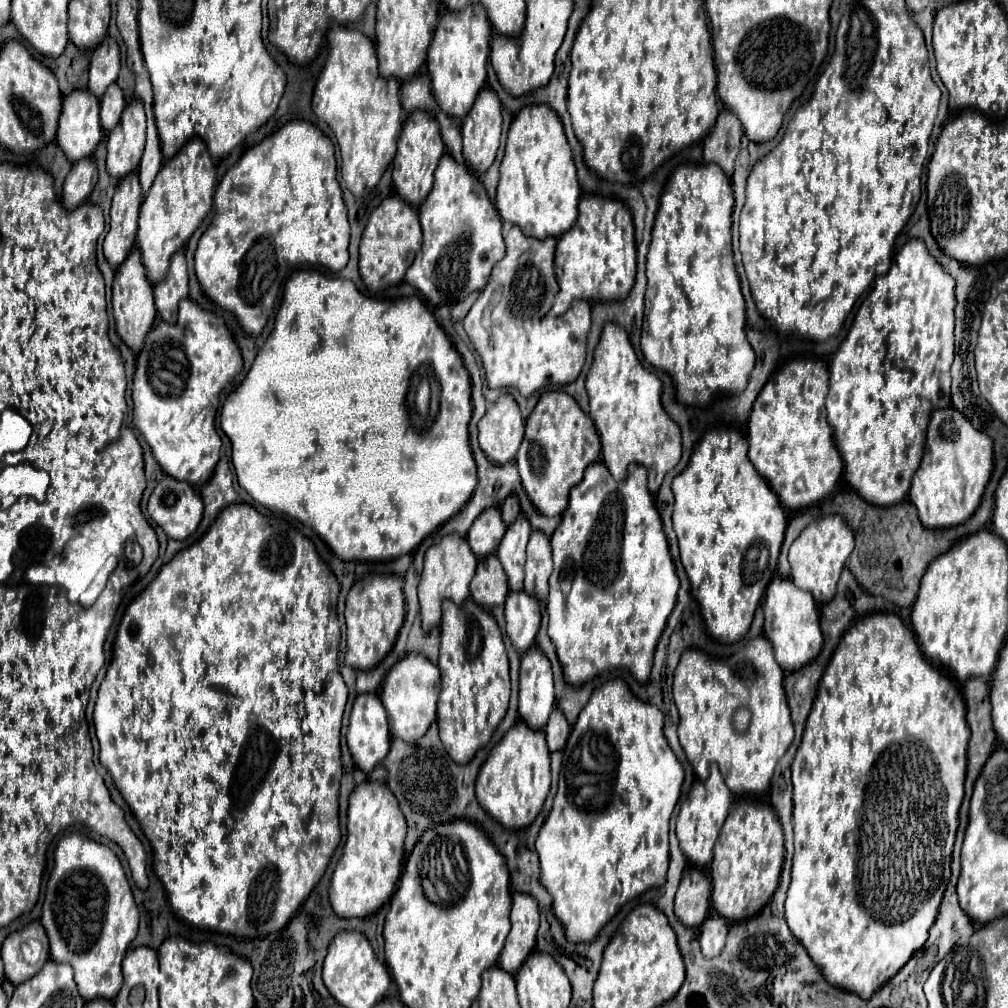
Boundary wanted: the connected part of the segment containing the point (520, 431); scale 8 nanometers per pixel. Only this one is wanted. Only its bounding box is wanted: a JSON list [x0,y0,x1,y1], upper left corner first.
[478,395,524,463]

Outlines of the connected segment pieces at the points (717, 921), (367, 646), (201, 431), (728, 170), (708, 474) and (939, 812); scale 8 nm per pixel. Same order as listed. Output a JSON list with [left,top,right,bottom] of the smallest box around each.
[[700,917,728,959],[344,575,404,671],[132,299,242,485],[704,109,742,177],[672,425,786,643],[786,613,970,999]]

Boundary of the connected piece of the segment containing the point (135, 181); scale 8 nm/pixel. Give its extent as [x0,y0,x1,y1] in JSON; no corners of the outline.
[104,173,142,269]

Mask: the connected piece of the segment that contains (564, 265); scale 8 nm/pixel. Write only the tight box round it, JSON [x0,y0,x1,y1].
[554,195,636,307]

